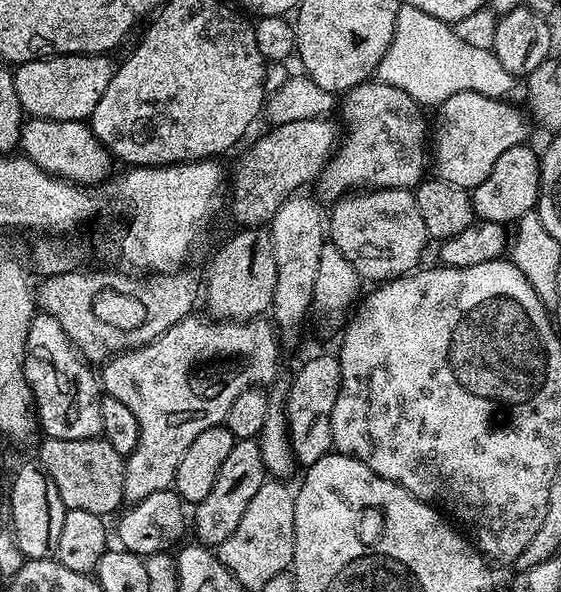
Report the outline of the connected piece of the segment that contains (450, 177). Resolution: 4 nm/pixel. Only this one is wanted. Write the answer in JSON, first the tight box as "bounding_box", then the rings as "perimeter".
{"bounding_box":[430,93,529,189],"perimeter":[[[454,93],[454,97],[440,104],[435,112],[434,142],[430,147],[431,162],[432,159],[436,162],[435,178],[465,189],[482,185],[482,181],[490,177],[494,161],[498,161],[506,149],[514,149],[527,140],[529,120],[523,110],[520,112],[508,102],[512,101],[482,97],[482,93]]]}

